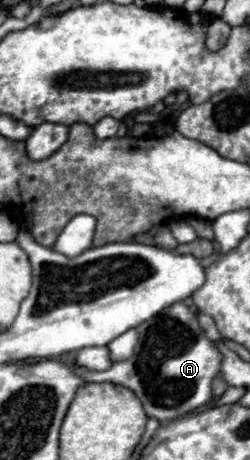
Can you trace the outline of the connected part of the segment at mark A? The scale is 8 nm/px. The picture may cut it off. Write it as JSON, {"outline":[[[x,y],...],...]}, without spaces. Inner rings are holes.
{"outline":[[[176,302],[152,320],[140,324],[138,334],[140,340],[128,360],[114,362],[112,368],[104,372],[78,368],[80,376],[84,376],[86,382],[112,382],[130,388],[140,398],[146,414],[158,422],[176,420],[208,406],[214,398],[212,384],[222,376],[222,352],[200,328],[198,316],[184,302]]]}

